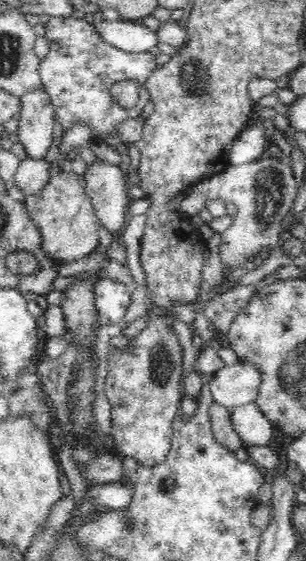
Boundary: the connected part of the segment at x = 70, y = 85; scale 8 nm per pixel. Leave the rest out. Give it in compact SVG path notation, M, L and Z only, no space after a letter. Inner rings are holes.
M71 16L52 17L46 29L49 53L41 61L39 73L64 130L73 122L86 121L102 133L98 141L115 146L118 142L109 138L113 126L121 120L138 116L150 98L148 80L156 70L156 51L131 53L110 46L96 34L93 24ZM122 80L138 84L138 99L132 108L124 108L112 100L112 86Z

